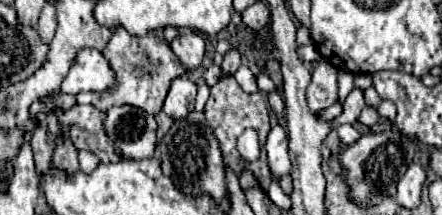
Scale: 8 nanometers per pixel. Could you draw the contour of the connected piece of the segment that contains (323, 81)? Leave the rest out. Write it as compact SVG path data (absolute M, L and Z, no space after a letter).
M320 56L320 60L314 64L312 82L306 92L306 100L312 112L324 110L332 106L338 98L338 70Z

